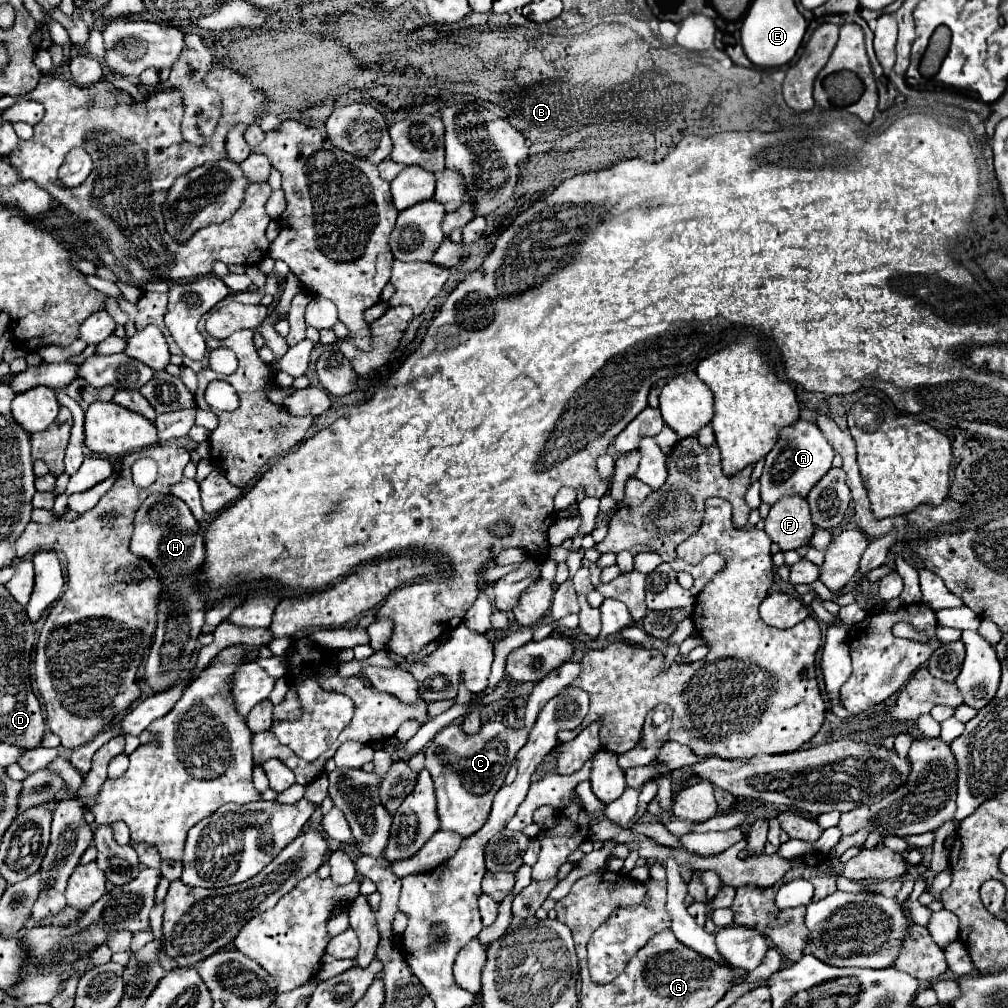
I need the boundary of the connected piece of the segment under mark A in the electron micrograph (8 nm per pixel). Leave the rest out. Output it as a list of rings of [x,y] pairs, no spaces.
[[[799,419],[793,425],[781,429],[779,441],[771,449],[771,453],[765,457],[763,475],[759,479],[763,503],[767,503],[771,507],[779,499],[789,497],[789,495],[807,497],[809,491],[815,487],[815,483],[821,481],[821,477],[831,469],[833,457],[835,457],[833,447],[823,437],[823,433],[817,429],[817,425]]]

